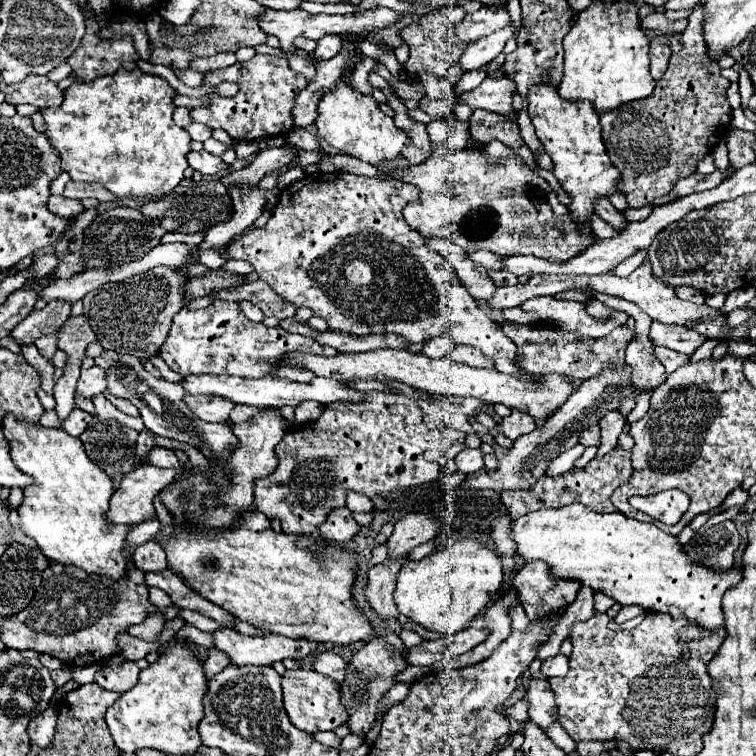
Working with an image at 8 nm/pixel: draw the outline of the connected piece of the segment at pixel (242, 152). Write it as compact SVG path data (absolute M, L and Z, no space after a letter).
M242 140L242 142L238 142L238 146L236 146L236 156L240 156L240 158L248 158L248 156L252 156L252 154L256 154L256 152L258 152L258 144L256 144L256 142Z

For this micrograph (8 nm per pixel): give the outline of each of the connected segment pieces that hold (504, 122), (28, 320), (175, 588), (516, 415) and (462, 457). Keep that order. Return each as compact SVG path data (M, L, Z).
M476 110L476 118L470 120L470 132L472 132L472 138L478 142L500 140L508 148L518 148L524 144L520 140L518 124L512 124L506 116L490 114L484 110Z
M50 300L46 308L42 310L32 310L30 316L26 316L14 330L12 338L18 344L32 344L36 338L54 334L64 320L70 318L70 304L64 300Z
M166 568L162 572L146 572L144 582L148 586L164 590L170 596L170 600L180 608L196 610L196 612L200 612L200 614L204 614L224 626L232 626L232 620L234 620L232 614L228 614L220 606L204 600L200 594L190 592L190 588L184 584L184 580L180 580L180 576L176 576L176 572L172 572L170 568Z
M512 412L508 418L502 418L496 422L496 426L490 430L492 436L504 434L510 440L516 440L522 434L530 434L534 430L534 420L532 416L524 416L522 412Z
M478 448L476 450L462 450L456 456L456 464L458 464L460 472L472 474L472 472L478 472L478 470L484 468L484 456L482 456L482 452Z

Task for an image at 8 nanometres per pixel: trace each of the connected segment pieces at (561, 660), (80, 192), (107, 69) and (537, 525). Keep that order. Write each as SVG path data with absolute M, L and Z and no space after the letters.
M558 654L554 658L548 658L546 662L542 662L542 674L546 678L554 678L554 676L566 676L568 674L568 658Z
M68 182L66 190L64 190L66 198L96 198L100 202L114 202L114 196L110 196L108 190L104 190L102 184L84 184L84 182Z
M84 36L78 50L72 54L70 64L74 68L74 76L78 76L78 82L92 82L98 76L114 74L120 66L124 68L136 68L138 54L134 50L134 44L130 38L124 40L100 40L98 36Z
M570 504L554 510L536 510L522 518L510 522L510 538L516 542L516 554L526 562L542 560L546 562L550 576L558 580L572 580L580 586L604 592L622 606L638 604L650 612L668 612L672 618L686 616L690 622L696 622L708 630L714 630L724 624L724 614L720 608L722 594L740 582L740 570L732 568L728 572L708 572L700 564L692 564L678 544L676 536L662 532L654 524L628 520L620 512L598 514L586 508L584 504Z

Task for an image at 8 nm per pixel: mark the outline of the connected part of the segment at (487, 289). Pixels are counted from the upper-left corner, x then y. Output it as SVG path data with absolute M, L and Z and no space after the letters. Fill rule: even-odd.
M424 236L424 242L426 242L426 246L434 248L434 250L440 252L440 254L444 254L444 256L452 262L454 270L458 272L460 282L468 288L468 292L470 292L474 298L478 298L478 300L488 300L488 298L494 296L496 286L494 286L492 278L490 278L488 274L476 272L474 262L464 256L464 250L462 250L460 246L448 242L448 240L442 240L442 238L432 238L432 236Z

